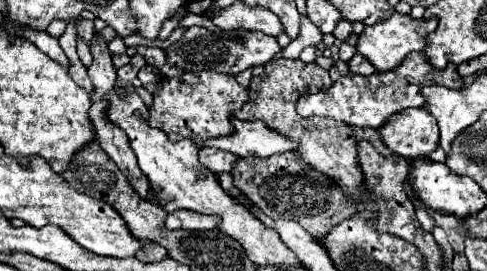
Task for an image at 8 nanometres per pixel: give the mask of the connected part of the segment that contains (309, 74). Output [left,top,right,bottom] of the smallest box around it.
[233,59,369,201]

